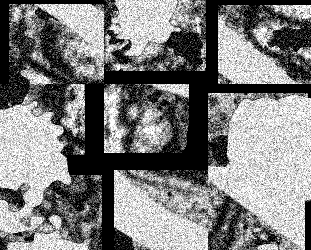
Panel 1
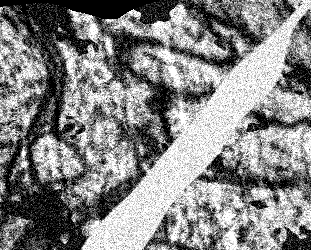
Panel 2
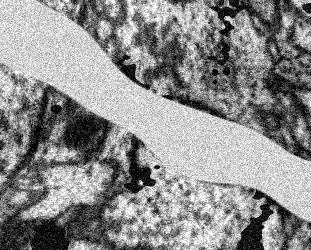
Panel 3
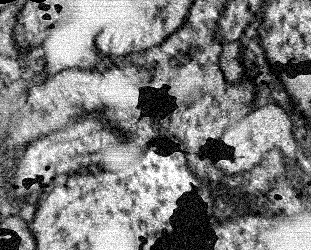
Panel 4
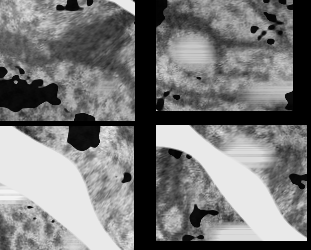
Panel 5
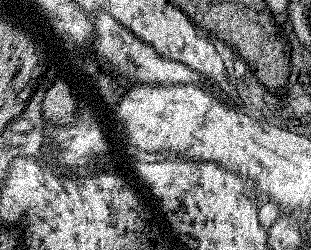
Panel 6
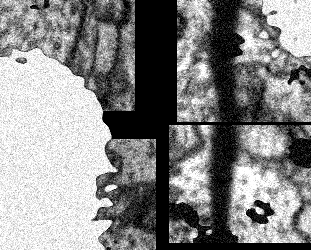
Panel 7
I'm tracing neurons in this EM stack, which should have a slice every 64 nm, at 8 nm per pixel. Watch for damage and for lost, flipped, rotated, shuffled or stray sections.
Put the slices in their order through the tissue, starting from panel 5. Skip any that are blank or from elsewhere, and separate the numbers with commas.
5, 6, 2, 1, 4, 7, 3

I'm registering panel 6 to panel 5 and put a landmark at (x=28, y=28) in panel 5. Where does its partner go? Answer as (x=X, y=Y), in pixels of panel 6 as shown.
(x=82, y=129)

